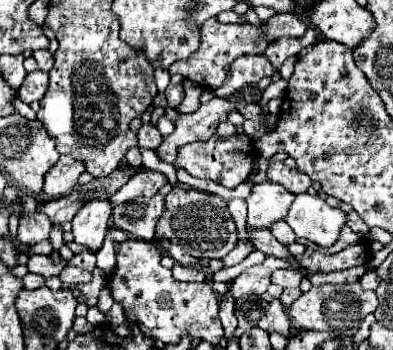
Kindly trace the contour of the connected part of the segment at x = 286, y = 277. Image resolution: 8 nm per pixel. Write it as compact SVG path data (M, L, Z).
M276 270L272 274L272 284L278 284L282 288L290 288L290 286L300 286L302 274L296 270Z

